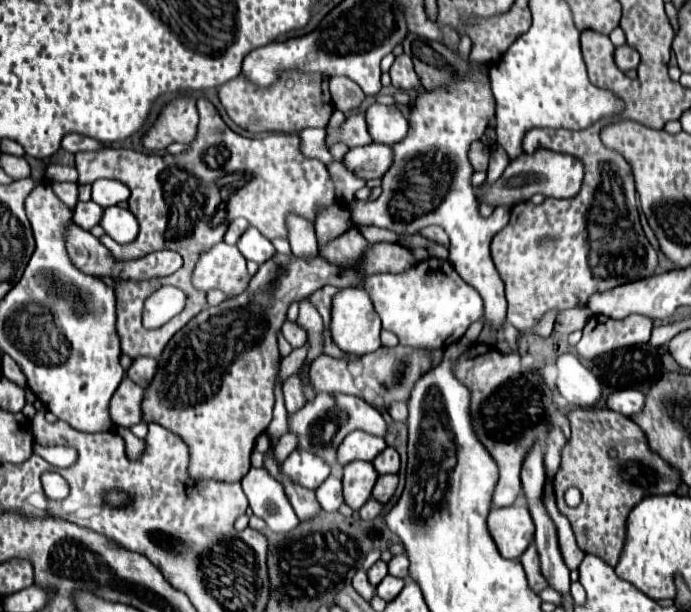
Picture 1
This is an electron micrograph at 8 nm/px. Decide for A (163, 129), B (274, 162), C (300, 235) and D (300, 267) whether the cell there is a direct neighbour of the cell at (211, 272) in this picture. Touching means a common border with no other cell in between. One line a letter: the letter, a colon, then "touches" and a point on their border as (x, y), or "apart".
A: apart
B: touches (196, 264)
C: apart
D: touches (241, 291)

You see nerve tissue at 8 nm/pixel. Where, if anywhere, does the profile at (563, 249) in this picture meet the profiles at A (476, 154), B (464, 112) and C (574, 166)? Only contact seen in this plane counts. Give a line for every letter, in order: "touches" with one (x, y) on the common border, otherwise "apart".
A: apart
B: touches (495, 265)
C: touches (566, 153)

